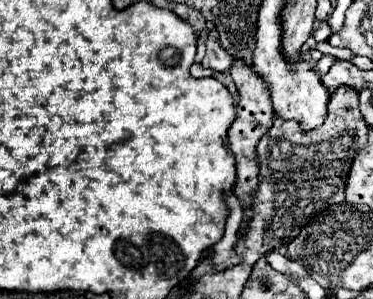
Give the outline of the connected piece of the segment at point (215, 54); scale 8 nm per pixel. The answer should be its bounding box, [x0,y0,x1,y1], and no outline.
[202,29,232,71]

